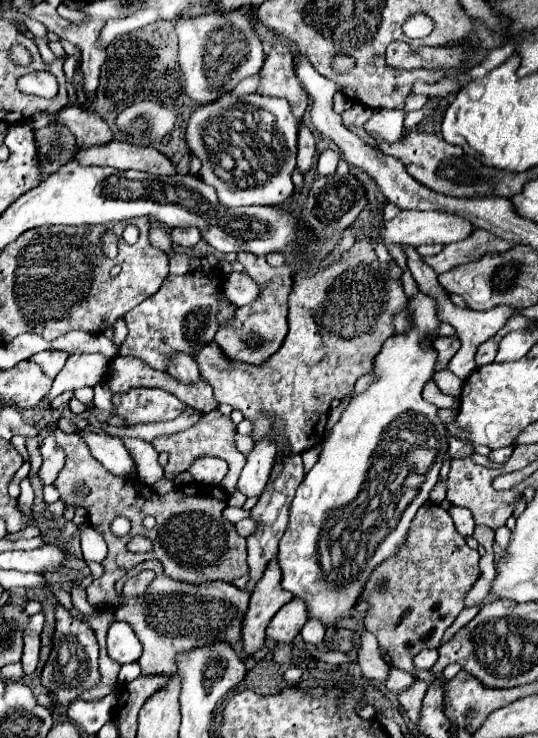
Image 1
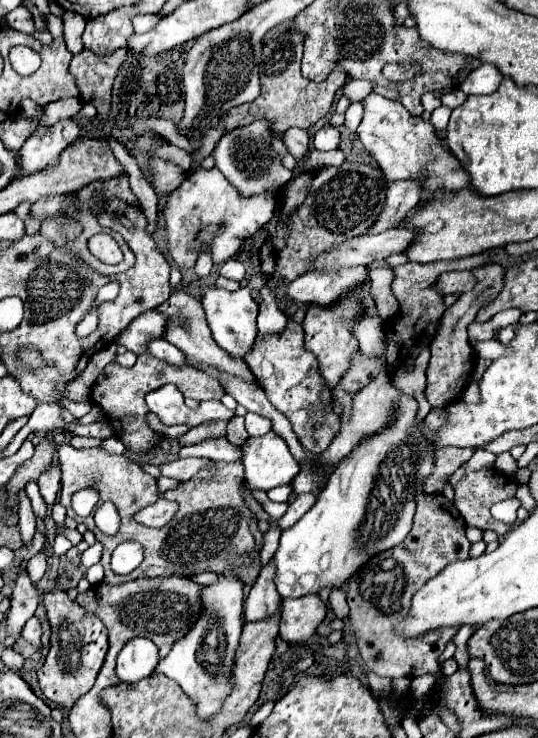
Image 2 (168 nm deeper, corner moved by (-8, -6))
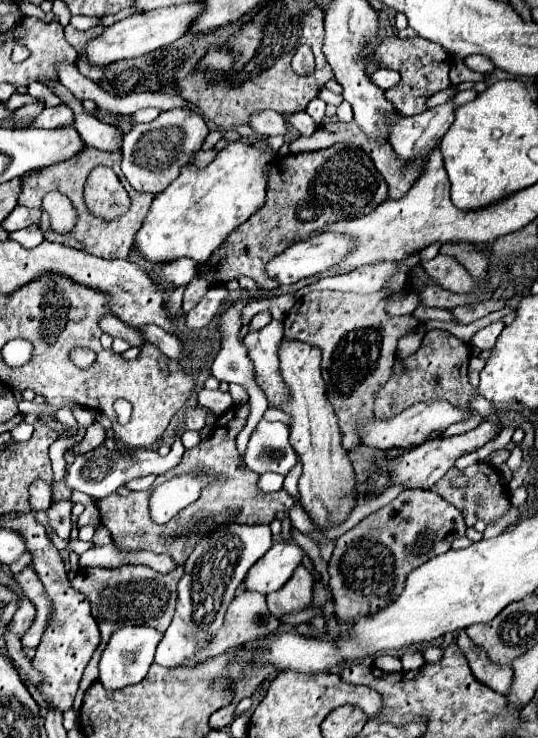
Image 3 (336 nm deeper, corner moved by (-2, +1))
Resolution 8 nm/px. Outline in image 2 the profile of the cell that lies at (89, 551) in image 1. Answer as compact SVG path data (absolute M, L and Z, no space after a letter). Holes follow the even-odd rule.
M96 542L96 544L90 546L86 552L82 552L82 564L84 564L86 568L90 568L90 566L94 566L94 564L100 562L100 556L102 556L102 544Z

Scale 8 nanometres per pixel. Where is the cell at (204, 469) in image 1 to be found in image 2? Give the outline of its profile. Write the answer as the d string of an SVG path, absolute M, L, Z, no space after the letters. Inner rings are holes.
M178 458L172 462L160 464L160 468L162 468L162 476L176 478L176 480L184 482L184 480L194 478L202 470L212 470L214 464L208 458Z

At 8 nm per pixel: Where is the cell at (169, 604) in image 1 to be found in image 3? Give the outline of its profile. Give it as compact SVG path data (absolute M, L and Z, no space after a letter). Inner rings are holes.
M124 565L118 569L102 569L102 567L88 567L88 569L78 569L72 585L82 591L90 605L92 605L92 617L96 619L100 633L102 633L102 641L96 647L84 675L80 681L80 689L76 693L76 701L74 701L74 711L80 709L82 705L82 697L84 691L96 681L98 677L98 659L110 639L110 635L124 625L148 625L154 627L158 631L166 631L172 615L174 615L174 607L176 607L176 583L182 577L182 567L178 565L174 571L162 575L150 567L142 567L142 565Z

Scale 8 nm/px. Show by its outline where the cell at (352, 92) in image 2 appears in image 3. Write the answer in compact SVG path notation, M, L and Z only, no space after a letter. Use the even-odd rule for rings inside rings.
M378 69L376 73L370 75L370 79L374 79L374 83L376 83L382 91L388 91L388 89L392 89L392 87L398 85L400 75L398 75L398 71L392 71L392 69Z

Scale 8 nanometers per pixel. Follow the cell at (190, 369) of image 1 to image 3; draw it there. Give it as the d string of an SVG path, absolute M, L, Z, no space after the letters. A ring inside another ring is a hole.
M112 313L102 315L102 317L100 317L100 321L98 321L98 325L102 327L102 331L104 331L104 333L108 333L108 335L112 335L112 337L128 339L128 341L130 341L132 345L136 345L136 347L140 347L140 345L144 343L142 335L134 333L134 329L132 329L132 327L128 327L124 321L120 321L118 317L114 317Z

